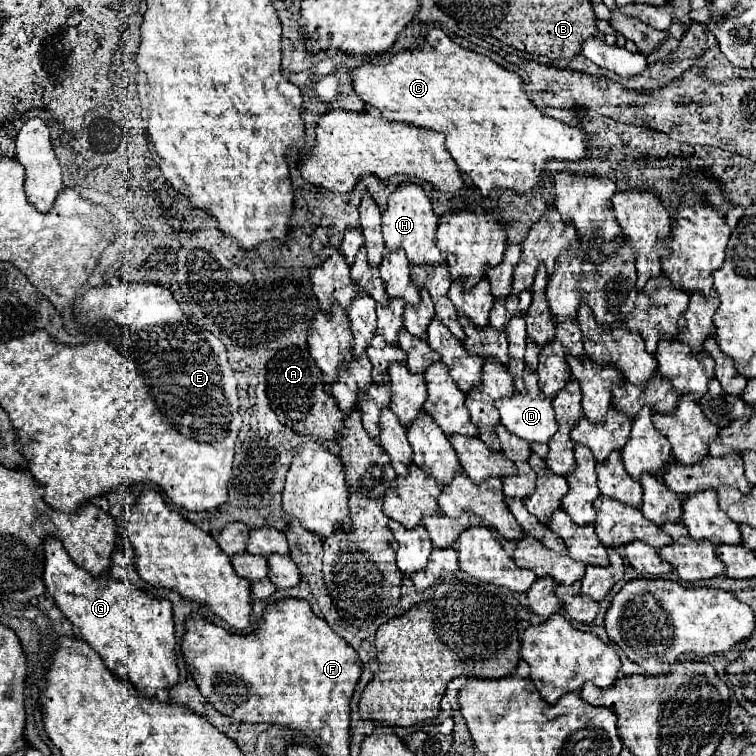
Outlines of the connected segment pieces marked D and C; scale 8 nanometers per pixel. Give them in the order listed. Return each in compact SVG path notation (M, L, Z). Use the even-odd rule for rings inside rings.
M524 373L526 393L498 399L500 423L520 439L528 443L546 443L556 433L558 425L554 419L552 399L544 397L538 387L536 373Z
M430 29L426 33L424 45L418 49L400 51L386 65L362 65L352 71L352 77L354 89L362 101L380 109L386 119L444 133L446 149L458 167L470 175L470 181L484 197L496 189L534 193L538 191L540 175L548 163L588 159L588 135L582 129L566 125L538 111L528 99L518 73L506 71L486 55L456 45L442 29Z

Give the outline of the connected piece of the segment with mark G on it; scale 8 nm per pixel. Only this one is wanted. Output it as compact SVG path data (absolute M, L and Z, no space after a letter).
M54 537L44 541L44 557L46 591L114 675L132 683L142 697L156 697L160 689L172 689L178 683L180 671L174 653L176 639L170 601L152 597L126 581L94 579L68 557L62 543Z

